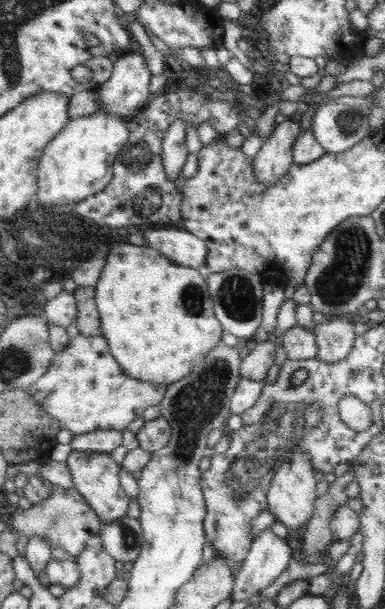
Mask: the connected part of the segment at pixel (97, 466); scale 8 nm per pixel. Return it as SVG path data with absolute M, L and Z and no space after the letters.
M74 450L68 458L67 464L74 480L74 488L94 507L95 512L100 515L105 524L125 517L125 514L129 512L130 496L120 481L120 474L123 470L122 463L115 462L110 453Z

